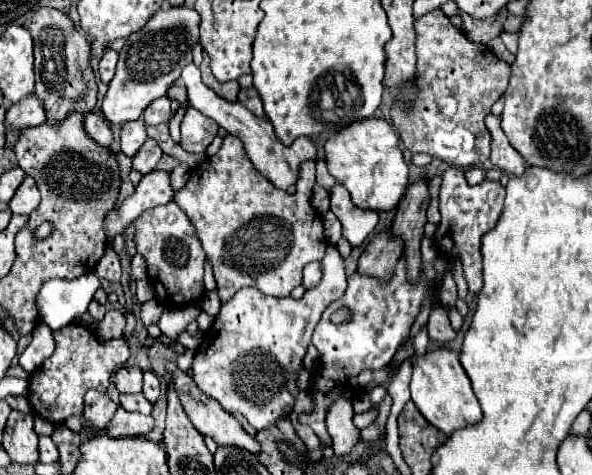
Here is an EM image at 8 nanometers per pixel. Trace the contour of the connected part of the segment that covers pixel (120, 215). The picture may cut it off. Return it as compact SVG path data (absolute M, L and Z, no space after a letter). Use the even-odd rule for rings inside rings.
M149 172L141 178L135 192L127 196L119 206L105 216L105 236L107 246L111 246L113 238L123 234L127 226L131 226L145 210L151 210L159 204L167 204L173 198L173 190L169 184L167 172Z

